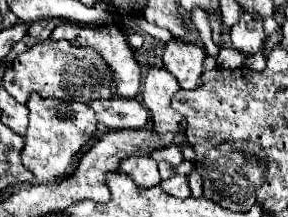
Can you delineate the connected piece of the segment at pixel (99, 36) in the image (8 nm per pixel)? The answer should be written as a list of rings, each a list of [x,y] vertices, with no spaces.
[[[66,23],[66,31],[62,25],[62,39],[68,39],[72,45],[76,47],[92,47],[110,67],[112,71],[112,81],[114,81],[114,97],[120,99],[136,99],[140,93],[140,63],[134,57],[134,51],[130,49],[124,33],[120,31],[118,25],[106,25],[106,27],[78,27],[78,25],[70,25]]]

